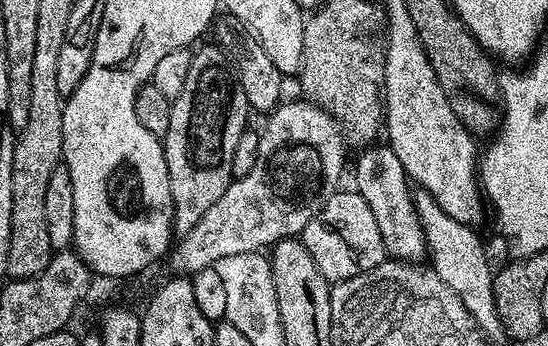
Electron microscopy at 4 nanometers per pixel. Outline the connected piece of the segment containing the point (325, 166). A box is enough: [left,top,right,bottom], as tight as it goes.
[168,99,348,275]

